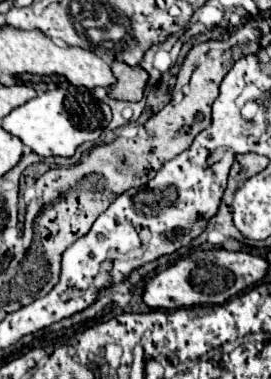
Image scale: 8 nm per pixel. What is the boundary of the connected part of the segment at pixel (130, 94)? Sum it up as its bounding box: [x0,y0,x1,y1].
[108,61,148,101]

